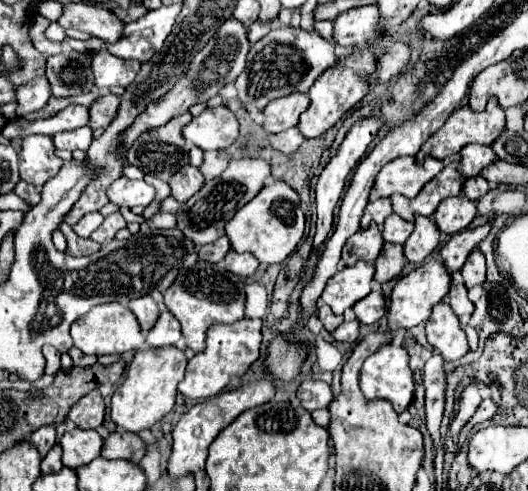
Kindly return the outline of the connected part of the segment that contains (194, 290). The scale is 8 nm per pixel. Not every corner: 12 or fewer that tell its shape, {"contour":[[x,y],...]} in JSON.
{"contour":[[199,260],[163,292],[191,350],[245,316],[243,278]]}

